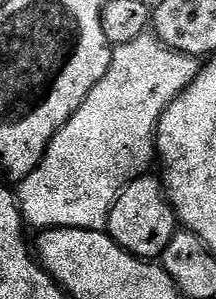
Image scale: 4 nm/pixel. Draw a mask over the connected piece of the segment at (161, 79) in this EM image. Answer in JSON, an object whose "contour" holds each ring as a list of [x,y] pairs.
{"contour":[[[147,34],[113,49],[106,76],[82,100],[82,105],[56,135],[50,138],[41,159],[25,173],[26,181],[16,188],[18,211],[34,230],[47,228],[105,229],[106,218],[122,189],[139,174],[145,173],[150,159],[156,156],[156,127],[163,110],[194,79],[199,61],[184,52],[176,52],[157,36]]]}

